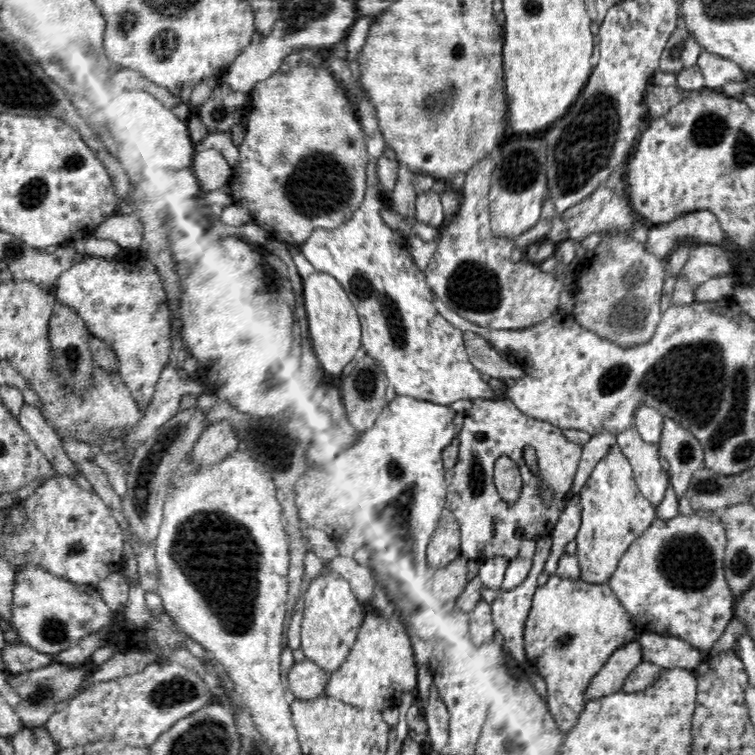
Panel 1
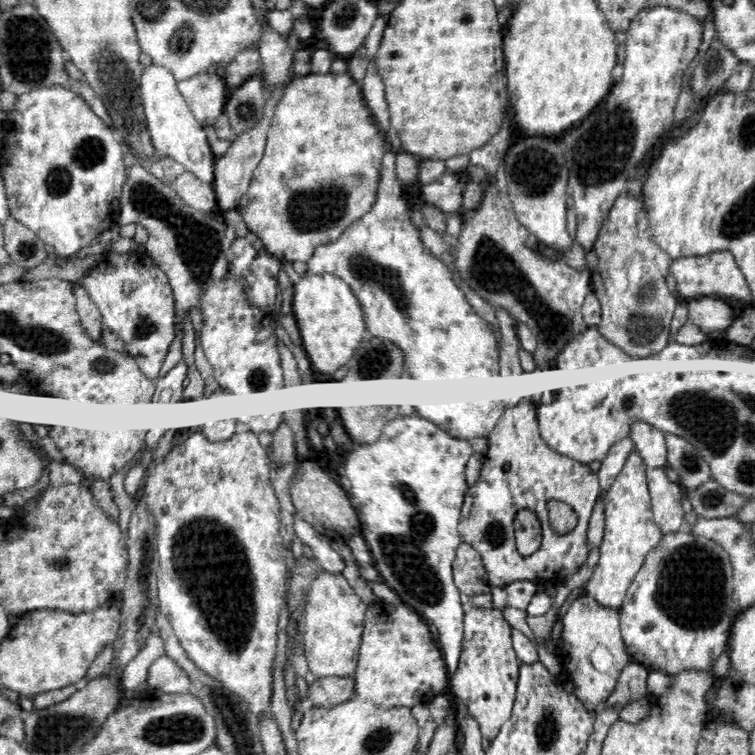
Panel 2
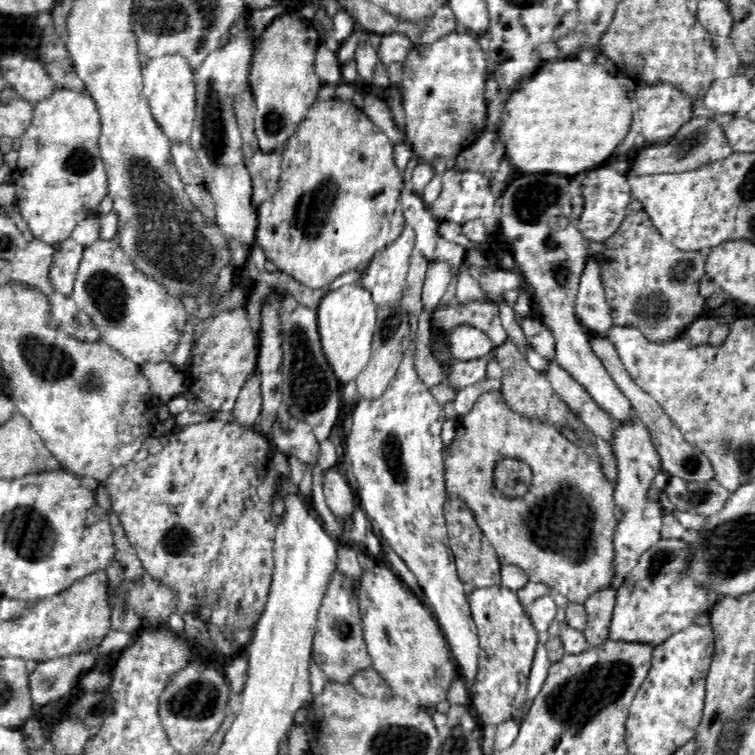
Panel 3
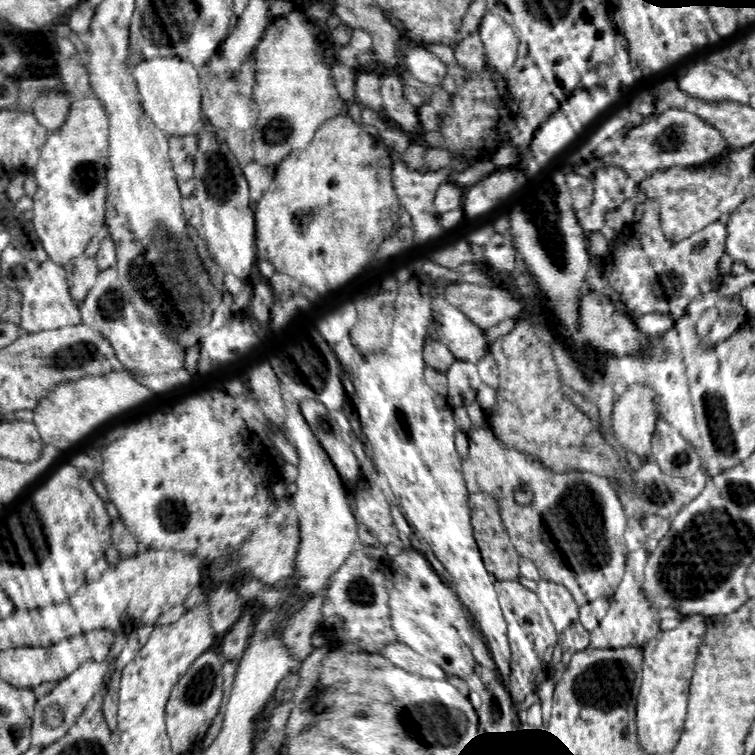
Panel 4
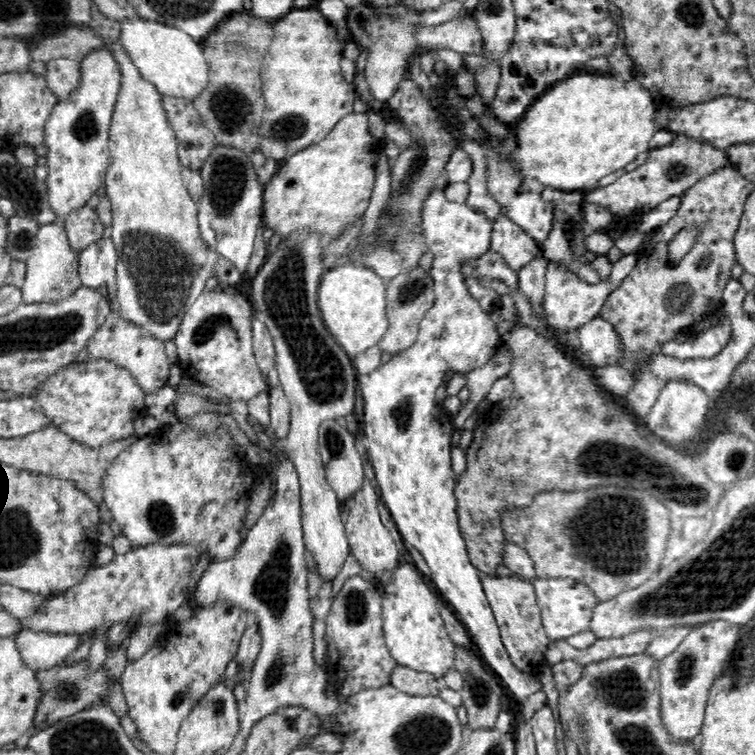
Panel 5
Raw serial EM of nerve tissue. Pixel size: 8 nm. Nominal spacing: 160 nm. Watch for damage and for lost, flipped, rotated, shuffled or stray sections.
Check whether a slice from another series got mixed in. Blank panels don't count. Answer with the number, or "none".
none

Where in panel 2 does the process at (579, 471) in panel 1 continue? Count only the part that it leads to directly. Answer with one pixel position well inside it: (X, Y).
(612, 465)

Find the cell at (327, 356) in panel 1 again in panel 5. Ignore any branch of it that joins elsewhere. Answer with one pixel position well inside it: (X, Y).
(352, 299)

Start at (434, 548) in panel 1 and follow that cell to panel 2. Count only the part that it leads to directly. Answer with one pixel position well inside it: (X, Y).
(470, 575)

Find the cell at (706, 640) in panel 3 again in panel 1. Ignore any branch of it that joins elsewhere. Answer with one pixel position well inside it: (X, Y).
(628, 754)

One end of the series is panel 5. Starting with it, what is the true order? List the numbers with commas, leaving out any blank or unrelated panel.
5, 4, 3, 2, 1

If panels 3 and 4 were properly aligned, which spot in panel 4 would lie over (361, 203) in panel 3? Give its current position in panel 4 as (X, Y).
(356, 217)

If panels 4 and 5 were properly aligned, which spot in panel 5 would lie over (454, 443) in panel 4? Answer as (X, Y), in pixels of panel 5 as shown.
(444, 444)

